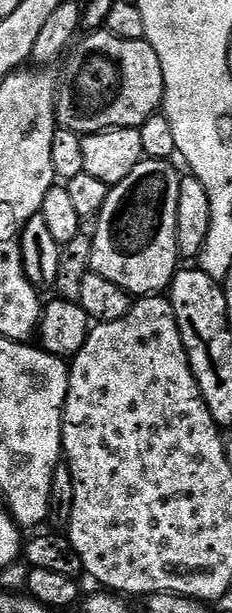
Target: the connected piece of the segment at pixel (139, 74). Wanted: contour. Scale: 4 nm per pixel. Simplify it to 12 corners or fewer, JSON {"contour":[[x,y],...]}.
{"contour":[[92,31],[67,54],[57,126],[139,129],[164,99],[146,39]]}

